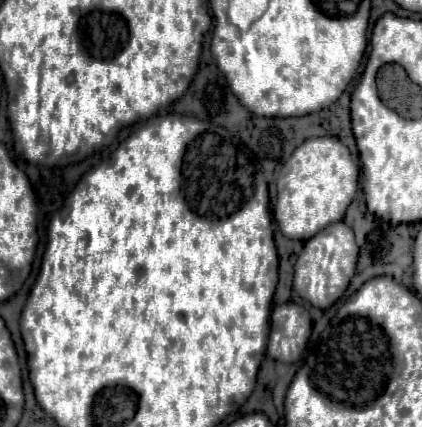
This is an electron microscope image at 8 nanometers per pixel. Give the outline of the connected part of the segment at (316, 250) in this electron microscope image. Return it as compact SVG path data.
M332 223L318 235L306 241L294 265L294 291L318 309L328 309L350 285L358 261L358 247L354 241L354 231L346 223Z

